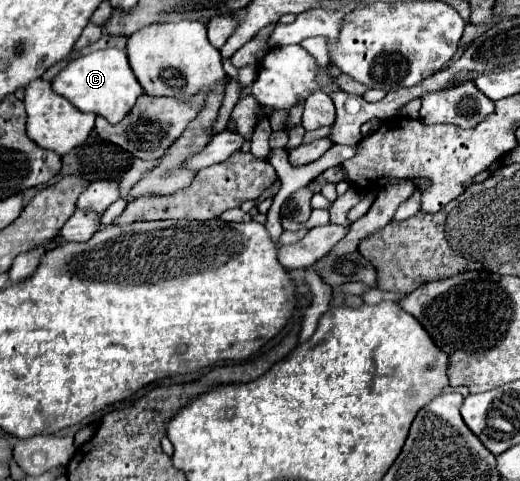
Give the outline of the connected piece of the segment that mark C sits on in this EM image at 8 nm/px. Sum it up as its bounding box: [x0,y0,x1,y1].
[51,49,143,123]

